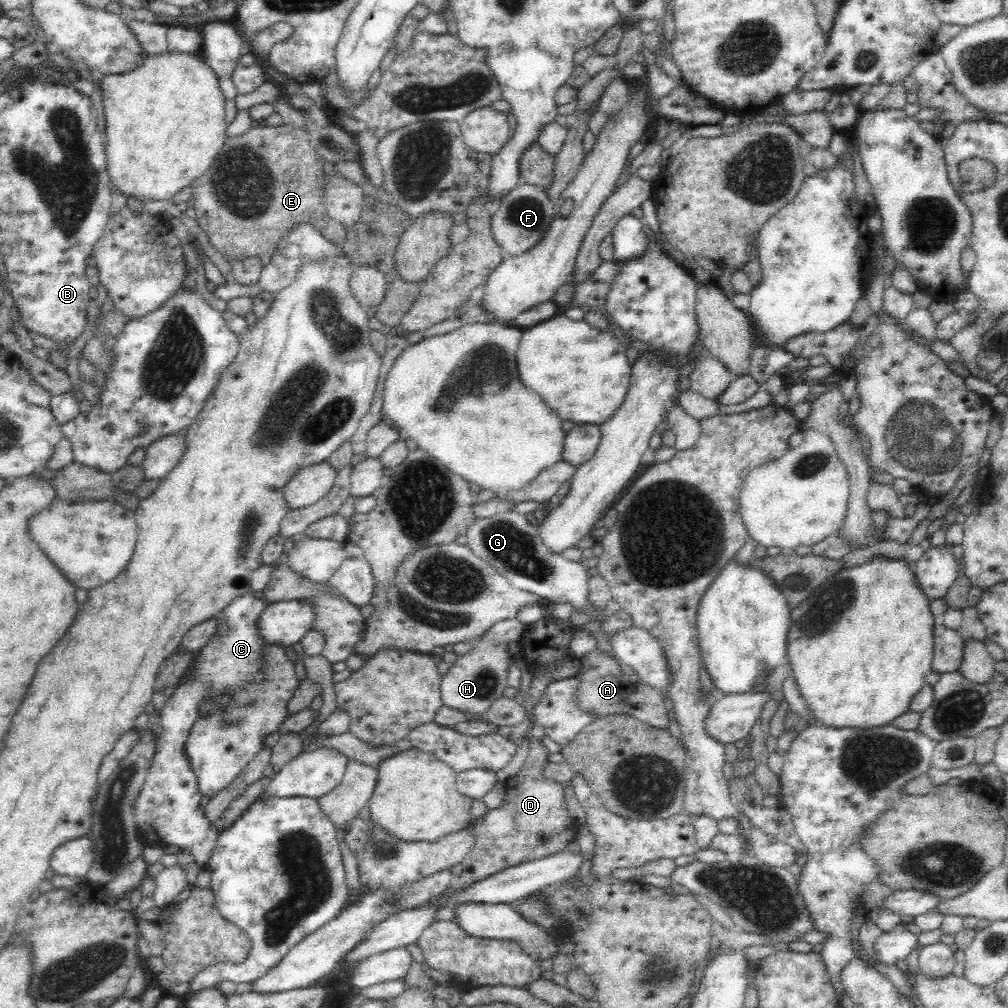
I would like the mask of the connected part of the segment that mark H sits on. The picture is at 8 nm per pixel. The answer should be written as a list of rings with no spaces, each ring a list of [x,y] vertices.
[[[509,618],[499,620],[494,626],[491,626],[483,639],[477,638],[476,648],[468,654],[459,656],[449,666],[444,676],[440,675],[440,703],[442,703],[442,707],[464,712],[464,715],[472,717],[468,718],[468,721],[484,717],[492,704],[503,698],[504,690],[507,688],[506,668],[511,656],[498,643],[518,641],[524,629],[525,625],[516,618]]]

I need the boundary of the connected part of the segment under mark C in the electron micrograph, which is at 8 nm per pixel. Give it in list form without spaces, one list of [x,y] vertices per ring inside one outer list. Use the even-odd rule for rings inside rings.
[[[250,591],[238,596],[220,611],[221,629],[199,648],[193,656],[191,669],[185,673],[174,692],[166,698],[164,706],[157,710],[162,721],[161,738],[156,744],[153,764],[148,770],[144,788],[136,800],[137,829],[145,835],[148,844],[173,845],[192,854],[192,860],[200,870],[205,870],[216,848],[220,830],[212,824],[210,815],[198,807],[201,794],[184,753],[184,742],[194,724],[200,719],[200,709],[207,702],[220,700],[222,696],[264,681],[266,661],[264,648],[268,644],[260,636],[258,620],[268,604],[250,595]]]

